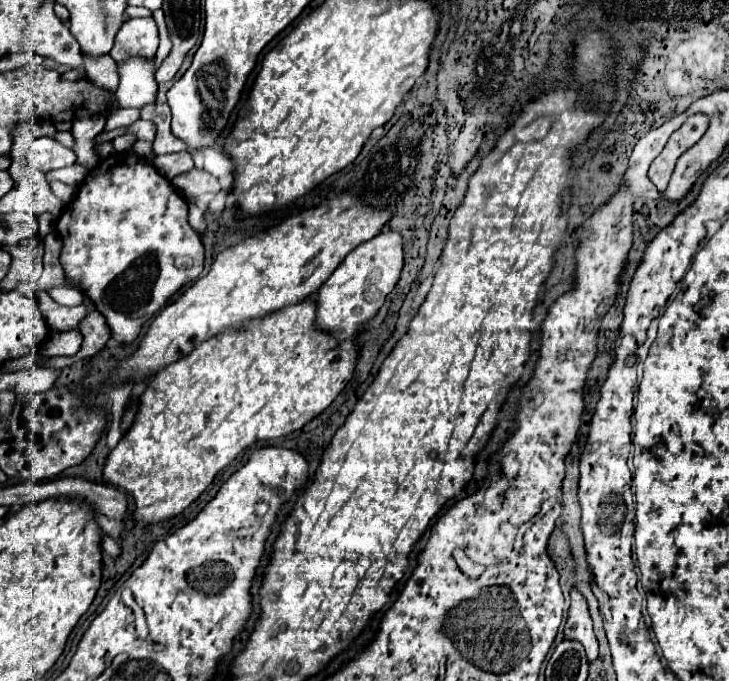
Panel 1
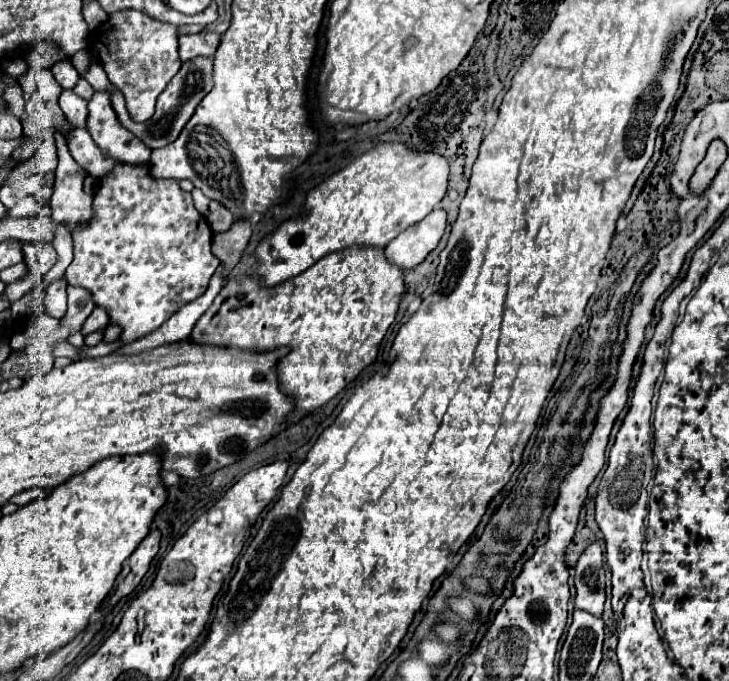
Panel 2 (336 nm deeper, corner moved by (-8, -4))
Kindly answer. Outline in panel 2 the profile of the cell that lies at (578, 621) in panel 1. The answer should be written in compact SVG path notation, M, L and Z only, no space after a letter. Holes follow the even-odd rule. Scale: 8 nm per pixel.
M600 542L590 544L576 564L576 608L586 610L594 616L602 616L604 606L604 588L606 588L606 572L604 572L604 554Z

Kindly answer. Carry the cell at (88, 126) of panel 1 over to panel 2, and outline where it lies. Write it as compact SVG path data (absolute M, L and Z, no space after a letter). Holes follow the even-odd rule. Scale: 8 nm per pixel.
M62 90L58 96L58 106L64 112L64 116L68 118L68 122L72 122L74 126L86 126L86 114L88 114L88 102L78 98L72 90Z

